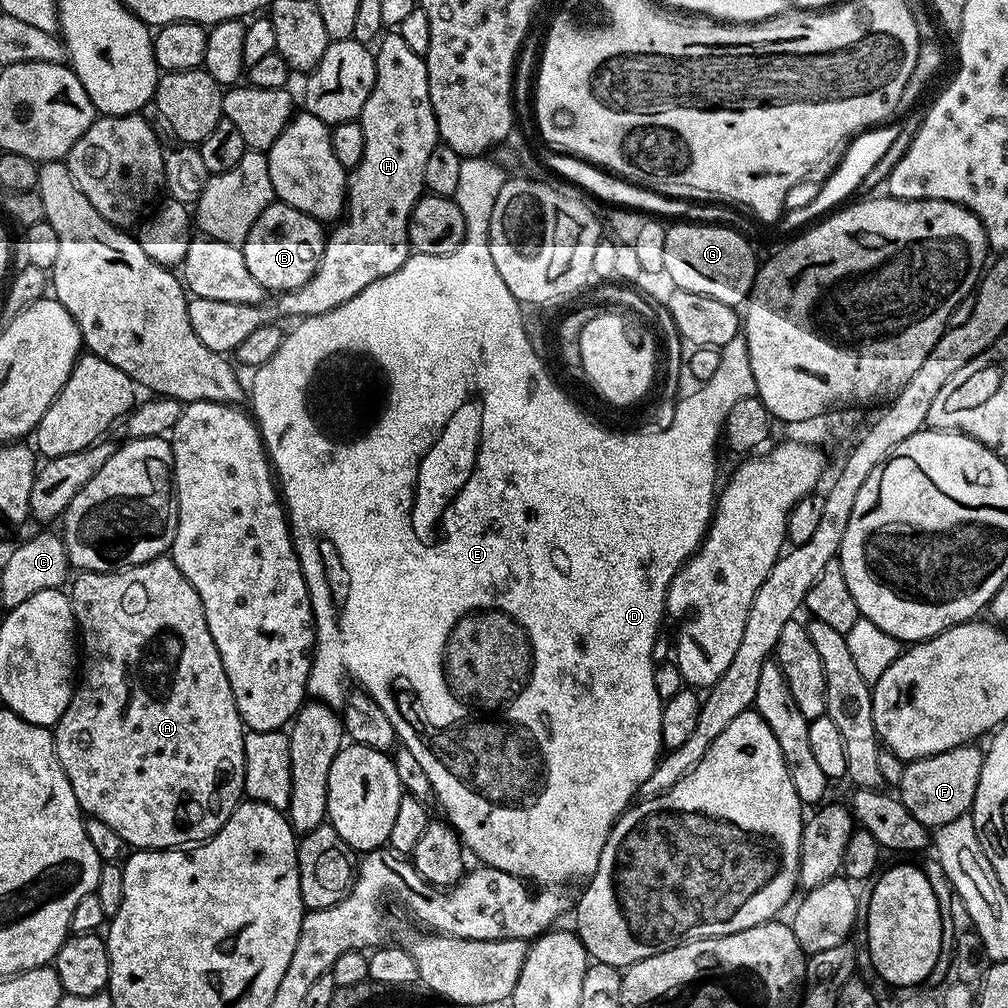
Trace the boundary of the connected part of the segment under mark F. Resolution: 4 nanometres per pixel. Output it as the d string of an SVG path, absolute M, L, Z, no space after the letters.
M972 742L960 744L942 754L905 763L902 782L898 785L898 798L924 828L935 830L946 826L946 822L954 822L954 818L965 815L971 809L984 761L984 752L976 747Z

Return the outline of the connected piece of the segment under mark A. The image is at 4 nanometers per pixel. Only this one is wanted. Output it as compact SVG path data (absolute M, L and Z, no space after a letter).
M167 555L133 568L119 568L117 572L80 570L71 577L71 584L72 613L76 619L78 640L82 645L82 671L79 673L71 702L54 726L54 739L58 762L62 770L66 770L66 778L70 778L70 786L74 786L74 798L78 798L81 812L118 830L125 842L136 850L178 848L207 840L228 821L236 805L241 803L244 791L246 729L244 719L238 714L234 690L230 690L230 678L226 678L218 646L214 646L214 638L210 638L210 626L206 626L206 614L202 610L202 598L198 598L198 590L194 590L194 586L186 582L182 570L178 570L176 563Z

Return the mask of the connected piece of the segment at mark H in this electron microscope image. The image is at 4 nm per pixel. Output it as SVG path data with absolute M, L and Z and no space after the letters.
M396 30L381 35L375 45L374 55L376 58L374 90L370 90L370 98L366 98L366 106L362 106L358 117L358 122L362 126L362 138L366 138L366 146L362 150L362 162L358 162L358 166L347 173L346 207L342 219L333 227L337 228L327 233L322 258L314 274L300 288L296 288L293 292L279 293L275 298L265 299L263 304L218 302L214 298L192 296L188 301L190 326L194 326L194 334L202 338L202 346L206 346L212 352L235 353L238 342L243 342L253 330L258 330L258 326L275 324L277 321L284 322L287 316L303 318L326 314L350 302L350 298L362 294L362 290L366 290L370 282L378 282L378 278L394 274L408 261L410 255L408 219L413 206L420 201L425 191L426 158L430 158L430 150L434 150L438 143L434 106L430 102L428 89L428 66L425 57L414 54L414 50L410 50L410 46L402 42L400 33Z

